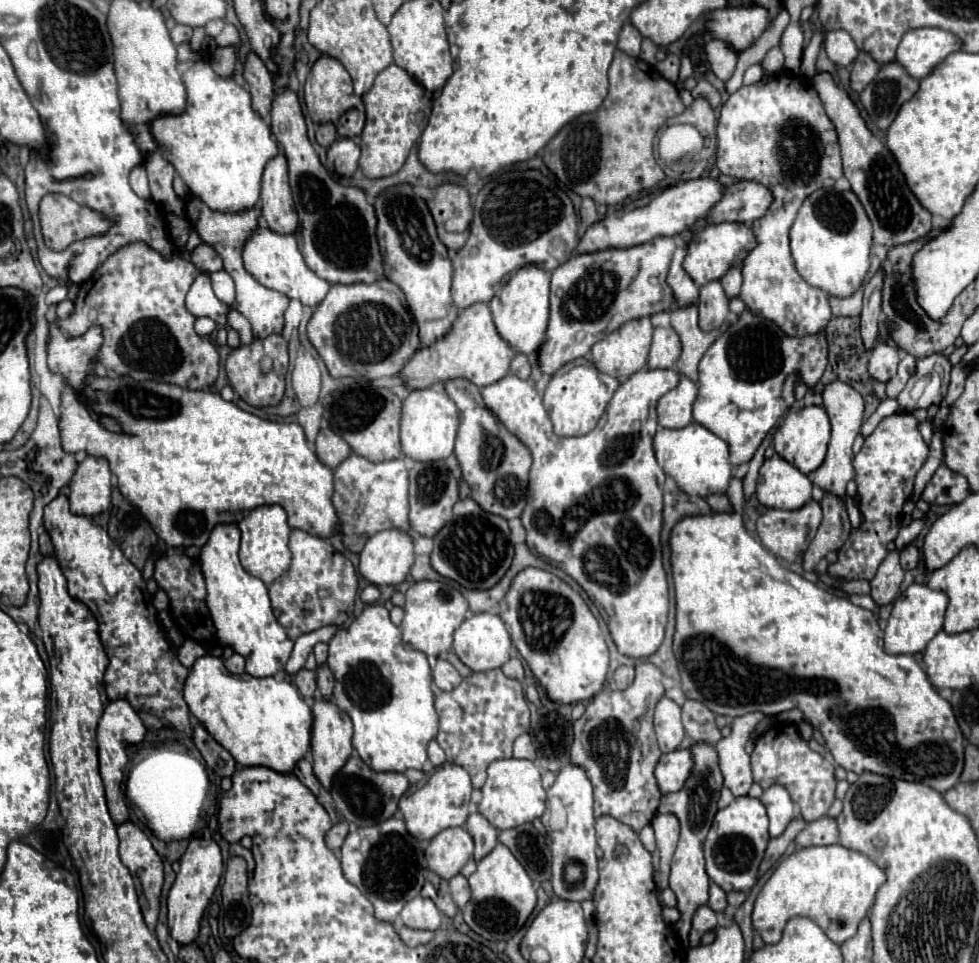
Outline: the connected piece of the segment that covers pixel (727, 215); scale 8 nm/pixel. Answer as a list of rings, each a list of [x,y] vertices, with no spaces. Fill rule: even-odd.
[[[740,181],[724,187],[724,197],[716,203],[706,217],[706,223],[736,221],[752,225],[772,205],[772,193],[768,187],[756,181]]]

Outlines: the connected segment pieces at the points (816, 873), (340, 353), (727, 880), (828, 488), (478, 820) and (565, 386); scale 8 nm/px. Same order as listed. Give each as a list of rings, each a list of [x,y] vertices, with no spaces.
[[[842,845],[804,847],[786,857],[770,875],[754,901],[752,925],[764,943],[778,943],[782,929],[792,917],[808,917],[836,943],[850,939],[862,917],[874,903],[878,887],[886,881],[886,873],[864,853]]]
[[[388,279],[374,281],[372,285],[368,285],[368,283],[356,283],[356,285],[332,285],[332,287],[330,287],[328,295],[324,297],[324,301],[320,301],[320,305],[314,307],[314,313],[312,313],[310,321],[308,321],[308,339],[310,339],[312,347],[318,351],[320,359],[324,361],[324,365],[326,365],[330,377],[354,377],[354,379],[364,377],[364,379],[380,379],[380,377],[392,377],[392,375],[400,373],[400,369],[404,367],[406,359],[412,357],[412,355],[418,351],[418,345],[420,345],[420,339],[418,339],[418,325],[414,323],[414,319],[412,319],[412,315],[410,315],[410,311],[408,311],[408,307],[406,307],[404,301],[406,301],[406,297],[404,297],[402,289],[400,289],[398,285],[394,285],[392,281],[388,281]]]
[[[736,797],[726,809],[720,809],[714,817],[712,829],[704,841],[706,873],[708,877],[728,891],[750,891],[758,879],[758,867],[762,863],[768,845],[768,815],[760,799]]]
[[[834,381],[834,383],[826,385],[822,397],[824,397],[824,409],[826,409],[830,425],[832,425],[832,439],[828,443],[826,459],[816,469],[812,483],[818,485],[822,491],[832,493],[832,495],[840,497],[842,501],[846,501],[846,485],[850,479],[854,479],[852,443],[854,443],[856,435],[860,433],[860,425],[864,419],[864,399],[860,397],[860,393],[856,389],[852,389],[848,383],[842,383],[842,381]]]
[[[478,811],[470,813],[468,821],[466,821],[466,831],[474,837],[474,859],[480,861],[482,857],[486,857],[498,843],[498,831],[492,823],[488,823],[488,819],[484,819]]]
[[[588,359],[572,361],[556,371],[544,391],[544,409],[552,419],[554,433],[560,437],[578,437],[592,431],[602,413],[606,411],[606,405],[610,403],[618,385],[618,379],[600,373]]]

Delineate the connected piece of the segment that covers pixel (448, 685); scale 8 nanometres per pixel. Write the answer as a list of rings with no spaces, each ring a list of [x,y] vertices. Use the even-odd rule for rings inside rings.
[[[438,659],[436,667],[432,669],[432,677],[434,677],[436,687],[440,687],[442,691],[452,691],[462,681],[460,673],[446,659]]]

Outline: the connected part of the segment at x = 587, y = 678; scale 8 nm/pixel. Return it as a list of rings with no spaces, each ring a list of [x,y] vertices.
[[[522,569],[512,579],[500,609],[500,617],[506,617],[512,643],[550,701],[580,703],[592,699],[602,689],[608,673],[608,645],[598,619],[568,583],[544,569]]]

